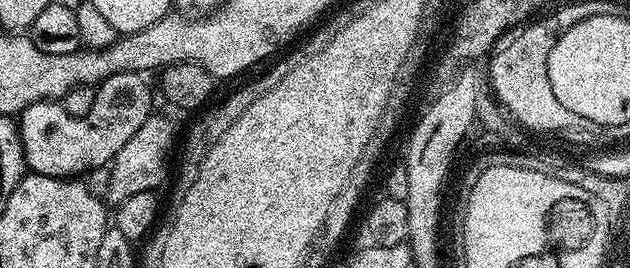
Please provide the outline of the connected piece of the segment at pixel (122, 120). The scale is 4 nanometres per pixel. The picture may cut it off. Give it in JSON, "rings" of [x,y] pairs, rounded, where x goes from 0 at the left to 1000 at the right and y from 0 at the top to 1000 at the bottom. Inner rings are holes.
{"rings":[[[198,269],[162,302],[151,332],[146,407],[133,433],[108,429],[90,377],[41,403],[30,429],[29,466],[43,623],[56,653],[100,664],[170,623],[241,425],[241,336],[227,299],[221,272]]]}

